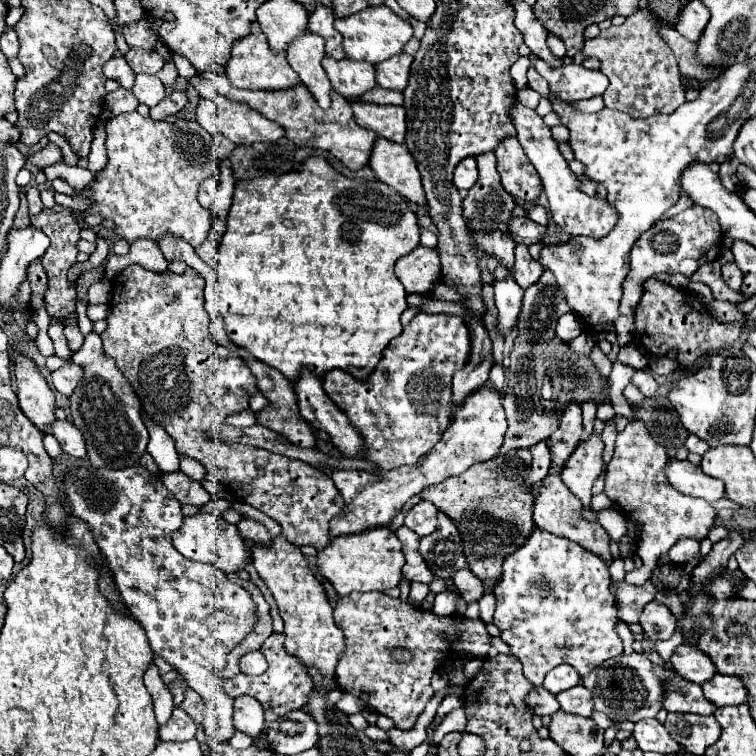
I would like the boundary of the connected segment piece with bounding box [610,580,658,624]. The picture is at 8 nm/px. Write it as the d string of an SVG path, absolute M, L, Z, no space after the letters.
M646 580L642 586L630 586L630 584L610 584L610 592L614 594L618 618L624 622L638 622L642 608L654 600L656 586L652 586L650 580Z

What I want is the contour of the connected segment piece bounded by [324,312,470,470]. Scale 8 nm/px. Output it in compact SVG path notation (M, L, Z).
M418 312L404 332L388 344L372 376L356 380L348 372L332 370L324 376L324 390L364 436L370 462L382 470L412 466L448 428L452 374L464 368L468 356L470 334L462 318Z

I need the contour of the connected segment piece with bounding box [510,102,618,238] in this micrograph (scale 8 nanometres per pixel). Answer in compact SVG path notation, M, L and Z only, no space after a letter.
M516 102L510 110L510 118L516 128L516 138L518 138L520 146L524 148L528 160L532 162L532 166L536 168L536 172L540 174L540 178L544 182L544 192L550 202L552 220L556 222L560 232L566 232L570 236L604 238L614 228L614 224L618 220L618 212L608 204L608 200L598 198L598 196L586 196L584 192L578 190L576 176L568 168L566 160L562 158L562 154L558 150L558 144L554 142L554 138L550 134L550 128L544 124L544 120L538 116L536 110L530 110L530 108L522 106L520 102Z

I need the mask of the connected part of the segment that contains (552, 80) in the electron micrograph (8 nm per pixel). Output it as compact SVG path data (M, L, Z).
M542 59L536 60L534 68L548 80L550 84L550 92L552 94L558 94L560 98L564 98L566 102L576 102L576 100L584 100L584 98L594 98L594 96L600 96L604 94L604 90L608 88L608 78L606 74L602 74L600 70L586 70L584 66L580 64L564 64L556 70L550 70L550 66Z

